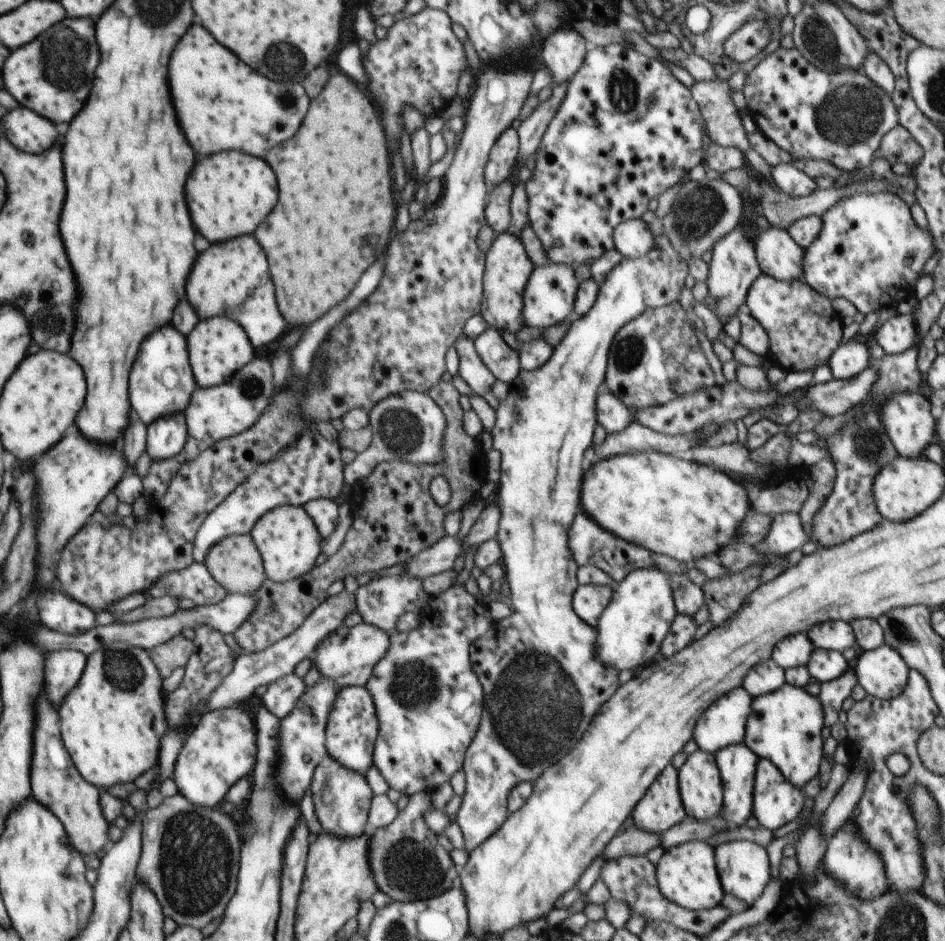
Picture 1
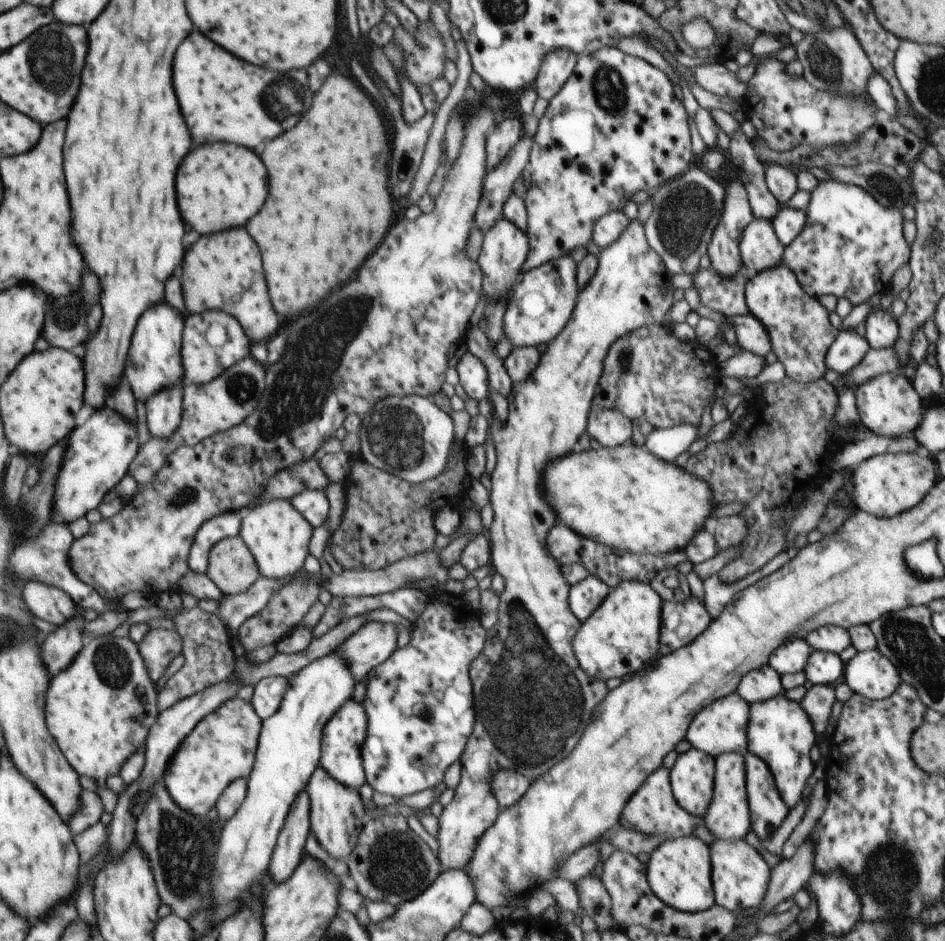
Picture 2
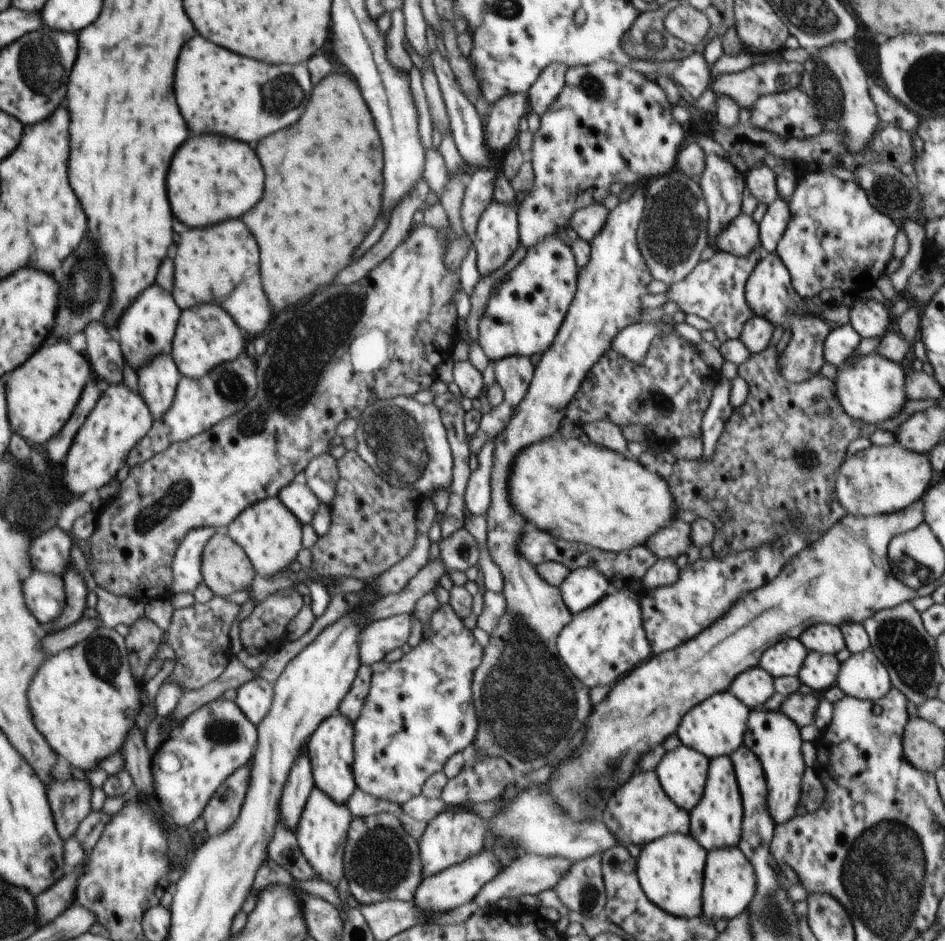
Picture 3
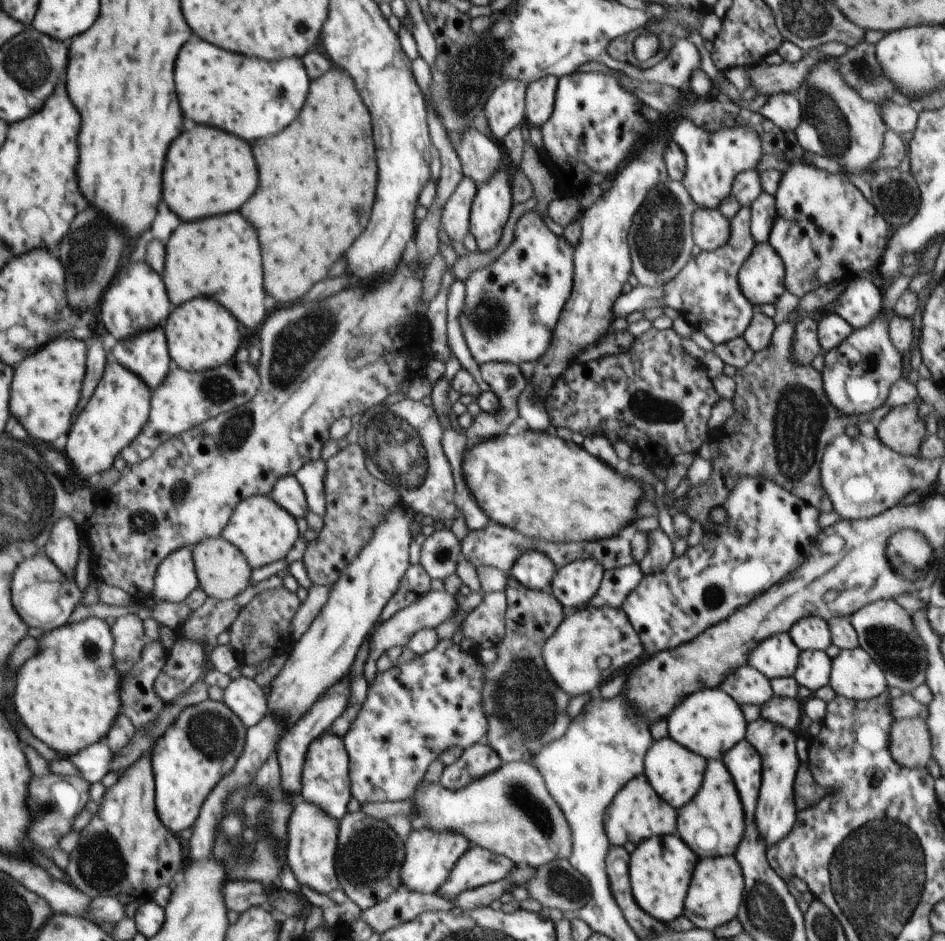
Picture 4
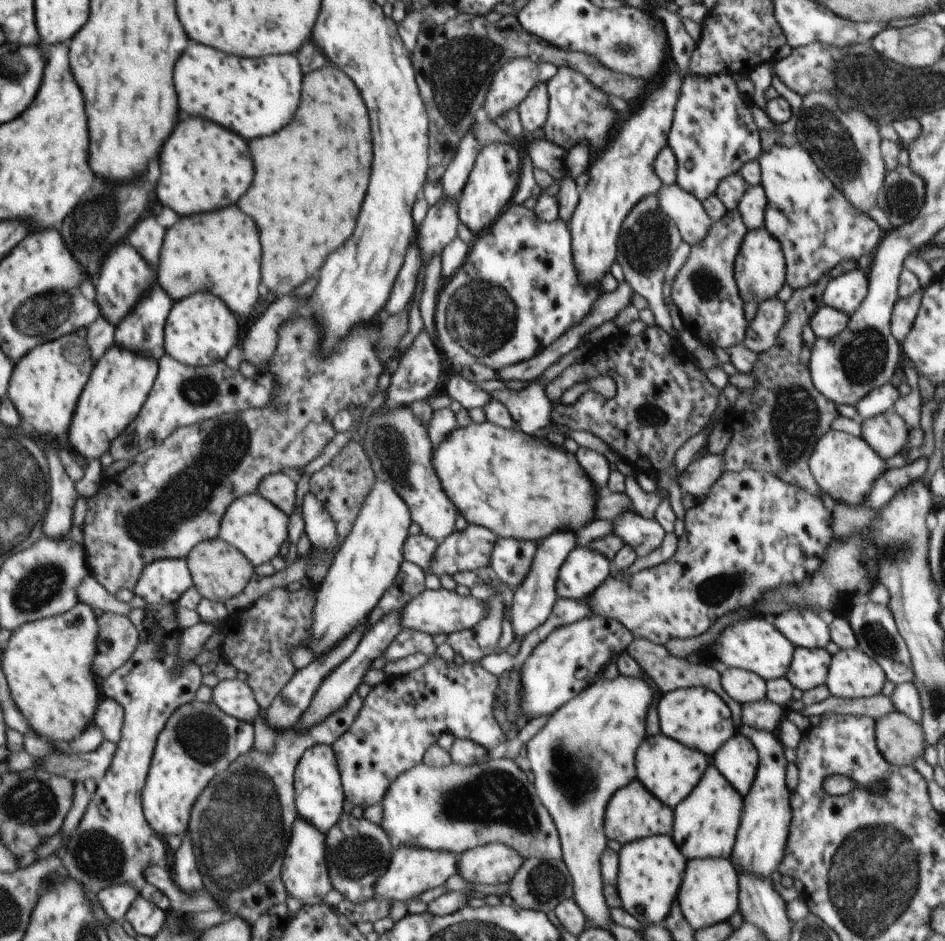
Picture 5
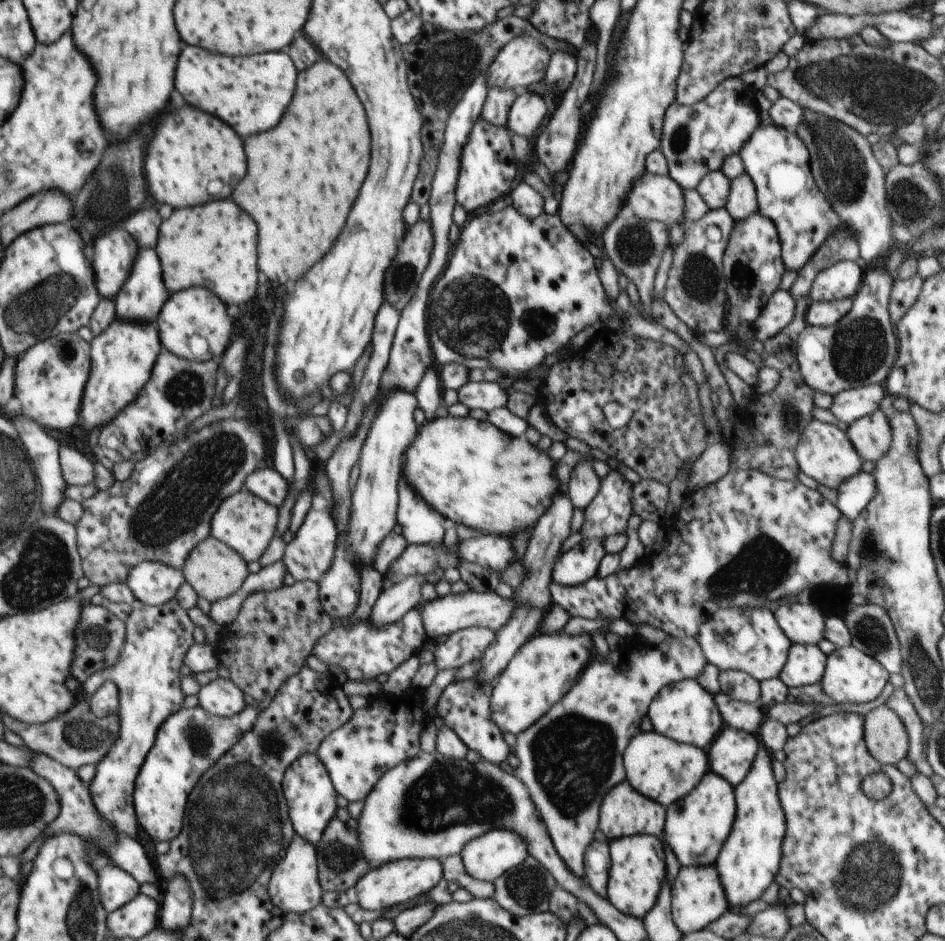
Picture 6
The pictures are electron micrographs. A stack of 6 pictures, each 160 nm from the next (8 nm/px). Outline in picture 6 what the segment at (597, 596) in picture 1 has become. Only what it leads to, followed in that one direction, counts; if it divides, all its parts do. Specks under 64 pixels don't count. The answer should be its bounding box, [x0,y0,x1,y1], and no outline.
[553,539,606,587]

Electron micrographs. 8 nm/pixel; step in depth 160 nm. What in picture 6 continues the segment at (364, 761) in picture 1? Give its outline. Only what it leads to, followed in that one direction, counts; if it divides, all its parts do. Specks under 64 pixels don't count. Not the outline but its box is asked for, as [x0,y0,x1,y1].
[282,753,338,846]

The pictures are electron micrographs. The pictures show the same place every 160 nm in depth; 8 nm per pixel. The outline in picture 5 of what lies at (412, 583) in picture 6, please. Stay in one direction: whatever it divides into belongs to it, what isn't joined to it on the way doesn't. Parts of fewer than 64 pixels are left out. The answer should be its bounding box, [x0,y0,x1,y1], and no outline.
[299,613,401,731]

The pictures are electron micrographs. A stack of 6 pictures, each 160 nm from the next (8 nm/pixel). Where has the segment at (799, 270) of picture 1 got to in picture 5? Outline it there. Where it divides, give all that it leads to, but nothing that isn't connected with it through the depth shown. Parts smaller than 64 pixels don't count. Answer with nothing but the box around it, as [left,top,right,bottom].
[659,184,713,244]

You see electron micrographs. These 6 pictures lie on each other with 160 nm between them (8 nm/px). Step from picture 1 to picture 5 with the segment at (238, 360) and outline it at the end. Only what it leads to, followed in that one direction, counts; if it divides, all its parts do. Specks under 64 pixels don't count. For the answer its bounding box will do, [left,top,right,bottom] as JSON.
[165,292,238,367]

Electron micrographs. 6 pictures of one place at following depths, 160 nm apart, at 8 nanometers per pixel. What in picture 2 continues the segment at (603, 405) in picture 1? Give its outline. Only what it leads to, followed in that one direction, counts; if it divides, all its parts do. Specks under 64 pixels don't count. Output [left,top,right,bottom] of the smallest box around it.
[588,408,632,446]

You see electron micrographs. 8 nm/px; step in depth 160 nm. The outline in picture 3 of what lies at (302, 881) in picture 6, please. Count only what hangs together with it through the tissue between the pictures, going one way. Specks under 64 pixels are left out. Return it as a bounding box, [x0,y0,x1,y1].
[294,786,353,885]

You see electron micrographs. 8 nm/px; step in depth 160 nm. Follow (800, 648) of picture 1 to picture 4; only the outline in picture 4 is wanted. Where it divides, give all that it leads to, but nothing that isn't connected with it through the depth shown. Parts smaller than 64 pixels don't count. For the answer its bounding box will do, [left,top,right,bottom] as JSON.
[746,632,800,680]

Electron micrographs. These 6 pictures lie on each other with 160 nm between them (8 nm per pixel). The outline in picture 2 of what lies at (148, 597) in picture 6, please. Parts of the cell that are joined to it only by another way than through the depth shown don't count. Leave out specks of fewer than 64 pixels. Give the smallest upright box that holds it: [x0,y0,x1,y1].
[189,510,244,573]

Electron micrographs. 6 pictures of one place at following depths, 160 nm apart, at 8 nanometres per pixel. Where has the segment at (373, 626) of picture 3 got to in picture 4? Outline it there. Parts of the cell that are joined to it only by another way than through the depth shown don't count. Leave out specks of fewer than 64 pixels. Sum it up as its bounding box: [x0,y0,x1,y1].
[364,590,458,686]

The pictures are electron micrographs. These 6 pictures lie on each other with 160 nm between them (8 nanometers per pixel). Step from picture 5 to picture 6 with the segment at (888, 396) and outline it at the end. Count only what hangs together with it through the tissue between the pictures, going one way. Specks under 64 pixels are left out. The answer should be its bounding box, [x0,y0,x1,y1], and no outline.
[830,384,887,425]

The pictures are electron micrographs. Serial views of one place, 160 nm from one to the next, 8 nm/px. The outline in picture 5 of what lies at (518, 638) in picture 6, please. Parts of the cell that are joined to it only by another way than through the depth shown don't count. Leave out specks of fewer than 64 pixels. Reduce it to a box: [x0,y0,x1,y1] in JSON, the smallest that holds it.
[511,531,576,640]

